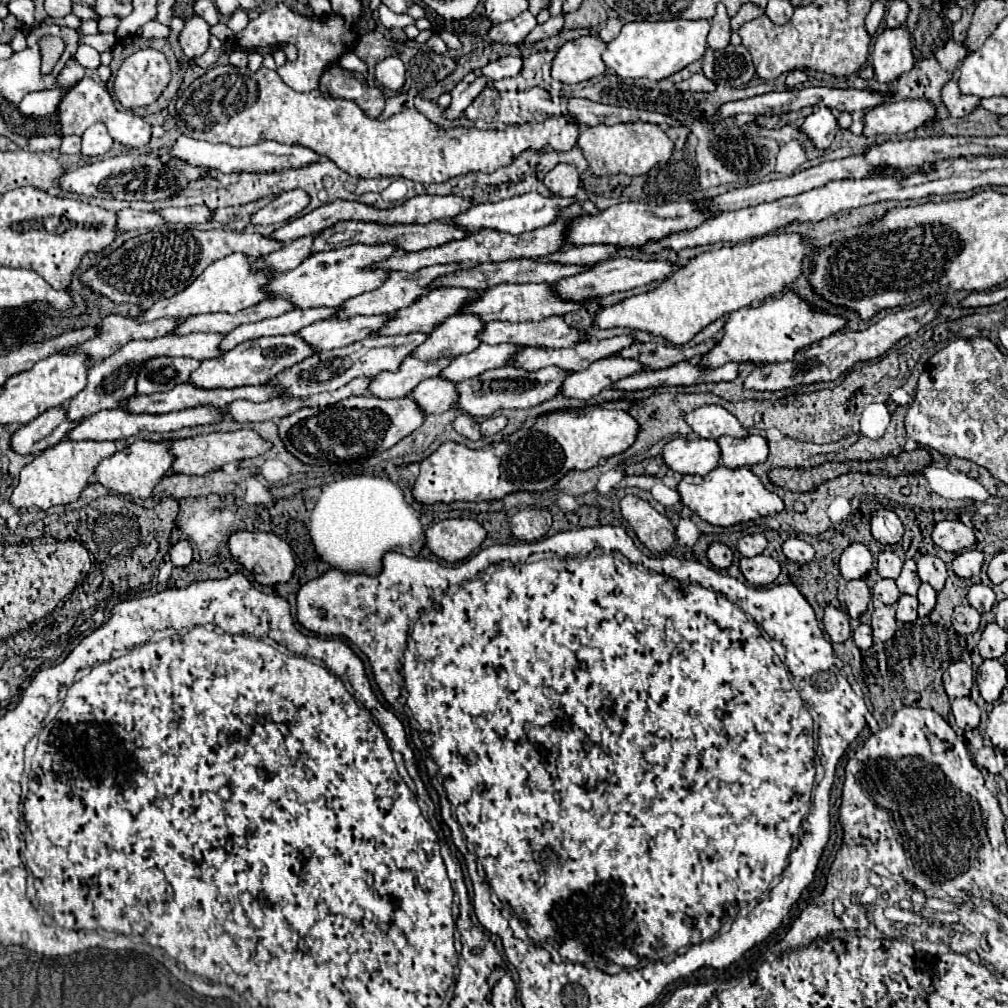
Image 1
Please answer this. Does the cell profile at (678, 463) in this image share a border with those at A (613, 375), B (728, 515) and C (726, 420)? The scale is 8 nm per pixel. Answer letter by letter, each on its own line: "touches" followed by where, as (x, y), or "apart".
A: apart
B: touches (701, 475)
C: touches (707, 438)

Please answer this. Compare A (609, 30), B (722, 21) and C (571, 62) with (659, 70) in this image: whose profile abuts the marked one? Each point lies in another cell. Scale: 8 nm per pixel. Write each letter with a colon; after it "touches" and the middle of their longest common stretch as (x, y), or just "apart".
A: touches (618, 34)
B: touches (708, 34)
C: touches (602, 58)

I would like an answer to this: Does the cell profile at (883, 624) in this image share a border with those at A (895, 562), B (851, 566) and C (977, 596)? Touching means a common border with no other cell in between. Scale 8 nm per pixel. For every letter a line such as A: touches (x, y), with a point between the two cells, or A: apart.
A: apart
B: apart
C: apart

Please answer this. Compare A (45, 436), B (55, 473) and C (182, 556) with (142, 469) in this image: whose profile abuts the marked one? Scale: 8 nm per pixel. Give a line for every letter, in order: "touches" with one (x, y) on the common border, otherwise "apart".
A: apart
B: touches (101, 461)
C: apart

